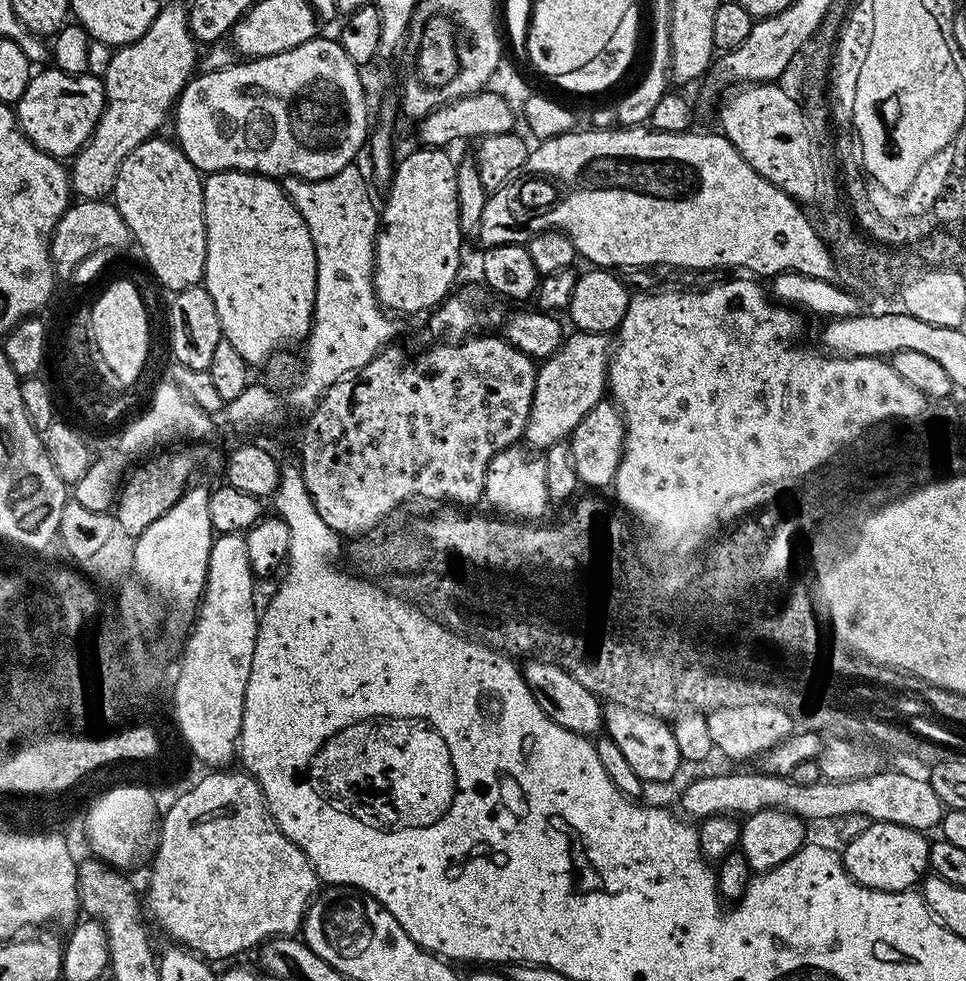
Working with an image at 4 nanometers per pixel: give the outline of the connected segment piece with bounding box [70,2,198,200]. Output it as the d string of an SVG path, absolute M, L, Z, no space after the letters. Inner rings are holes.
M172 2L165 3L161 8L159 14L154 18L152 25L146 30L146 34L142 34L142 38L138 38L132 44L126 44L117 47L112 53L109 65L104 73L102 79L104 82L104 109L100 115L100 121L96 123L96 128L92 131L92 137L84 143L83 148L76 153L74 159L70 164L70 188L79 199L82 200L102 200L113 195L116 187L116 175L122 166L122 162L126 158L126 154L130 154L130 150L134 150L142 142L153 139L157 135L156 130L163 124L164 119L169 119L170 113L173 111L174 105L180 99L180 91L188 85L188 81L192 79L194 73L198 68L198 52L196 56L196 48L198 49L198 42L192 37L192 31L188 28L188 8L185 5L172 4Z

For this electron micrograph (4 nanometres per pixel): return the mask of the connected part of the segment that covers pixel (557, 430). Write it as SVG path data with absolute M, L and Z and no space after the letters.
M579 330L565 335L559 350L536 369L530 418L524 427L523 439L532 448L546 450L571 437L572 431L601 403L606 396L610 340L602 332Z

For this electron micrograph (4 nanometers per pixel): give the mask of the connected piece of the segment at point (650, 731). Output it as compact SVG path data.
M609 703L604 708L603 725L606 727L606 735L618 742L618 750L622 750L626 762L630 762L634 769L634 774L638 774L638 778L649 785L674 779L676 771L682 767L678 742L674 742L672 725L667 719L648 716L631 705Z

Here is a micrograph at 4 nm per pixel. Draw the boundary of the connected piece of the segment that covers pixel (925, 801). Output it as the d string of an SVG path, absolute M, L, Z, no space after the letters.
M881 770L869 777L848 781L828 781L821 779L812 785L796 785L788 776L756 772L728 772L725 776L700 776L684 788L680 796L679 811L693 821L701 822L708 816L751 814L764 808L779 808L782 812L792 812L807 822L814 818L838 819L846 814L866 814L878 824L906 826L915 832L925 834L939 829L944 819L945 807L934 794L934 786L923 775L911 776L908 772L888 772Z

